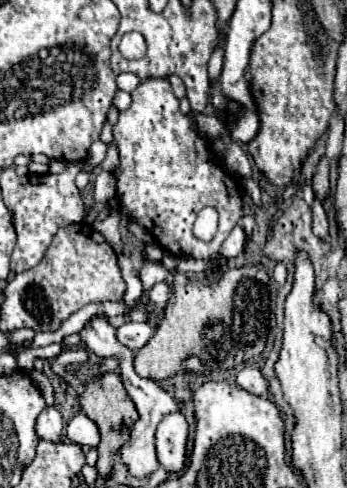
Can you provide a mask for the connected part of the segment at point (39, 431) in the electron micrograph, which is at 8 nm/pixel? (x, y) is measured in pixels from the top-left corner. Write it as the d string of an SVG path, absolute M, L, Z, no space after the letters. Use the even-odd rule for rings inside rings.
M46 407L36 421L36 435L42 441L50 441L56 443L60 441L60 433L62 433L62 415L58 413L56 407Z

